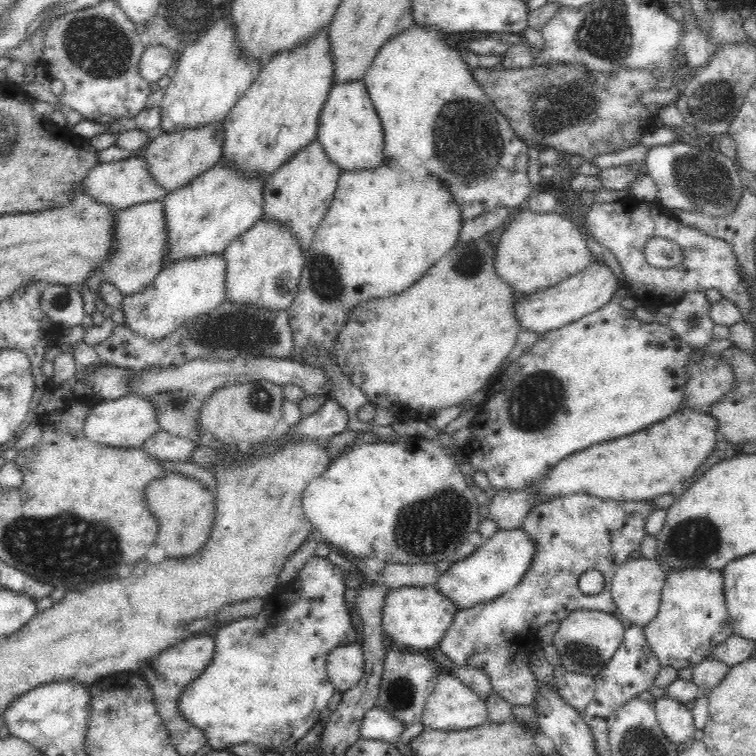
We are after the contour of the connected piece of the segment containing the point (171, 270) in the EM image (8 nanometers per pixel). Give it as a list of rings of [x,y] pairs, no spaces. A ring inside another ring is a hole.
[[[223,254],[197,259],[182,259],[164,267],[152,284],[141,292],[124,295],[120,301],[124,326],[154,342],[165,339],[175,330],[200,315],[210,315],[224,301],[225,262]]]

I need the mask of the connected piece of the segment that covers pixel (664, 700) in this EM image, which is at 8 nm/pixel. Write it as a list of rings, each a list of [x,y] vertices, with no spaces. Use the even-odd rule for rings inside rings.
[[[658,697],[653,703],[661,732],[676,745],[693,739],[695,725],[690,710],[684,703],[668,697]]]

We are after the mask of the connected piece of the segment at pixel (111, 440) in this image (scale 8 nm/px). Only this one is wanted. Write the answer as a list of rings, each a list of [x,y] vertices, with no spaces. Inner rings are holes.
[[[126,395],[116,400],[97,399],[90,406],[90,412],[84,420],[82,431],[88,441],[102,446],[118,448],[137,448],[148,436],[158,432],[158,421],[150,401],[138,395]]]

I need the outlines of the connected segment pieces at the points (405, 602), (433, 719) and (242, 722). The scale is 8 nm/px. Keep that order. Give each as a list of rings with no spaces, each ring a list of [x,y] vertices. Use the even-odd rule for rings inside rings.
[[[435,585],[403,586],[391,589],[387,591],[385,596],[381,620],[382,632],[384,636],[390,638],[393,646],[398,646],[398,648],[414,652],[437,649],[438,642],[444,638],[456,611],[452,601],[444,597]]]
[[[443,670],[436,680],[432,693],[428,696],[421,724],[425,729],[460,732],[478,728],[487,721],[487,705],[484,698],[477,696],[471,688],[466,687],[460,679]]]
[[[314,555],[283,590],[266,596],[264,608],[257,614],[233,620],[218,628],[214,652],[208,666],[182,688],[177,712],[183,720],[205,733],[213,749],[252,743],[265,752],[289,755],[293,746],[316,724],[322,724],[326,705],[337,692],[326,672],[326,658],[334,648],[356,642],[352,612],[344,602],[346,584],[343,571],[326,558]]]

